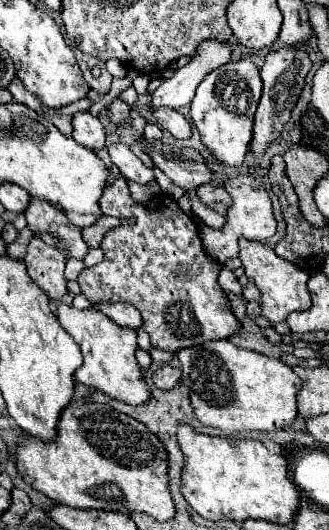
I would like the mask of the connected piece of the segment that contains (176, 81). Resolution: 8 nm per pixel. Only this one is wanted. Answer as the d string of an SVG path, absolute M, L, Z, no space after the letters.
M201 40L189 64L175 70L175 74L161 82L161 86L153 92L151 106L165 108L181 108L189 106L199 82L211 70L227 64L231 60L231 44L217 40Z

